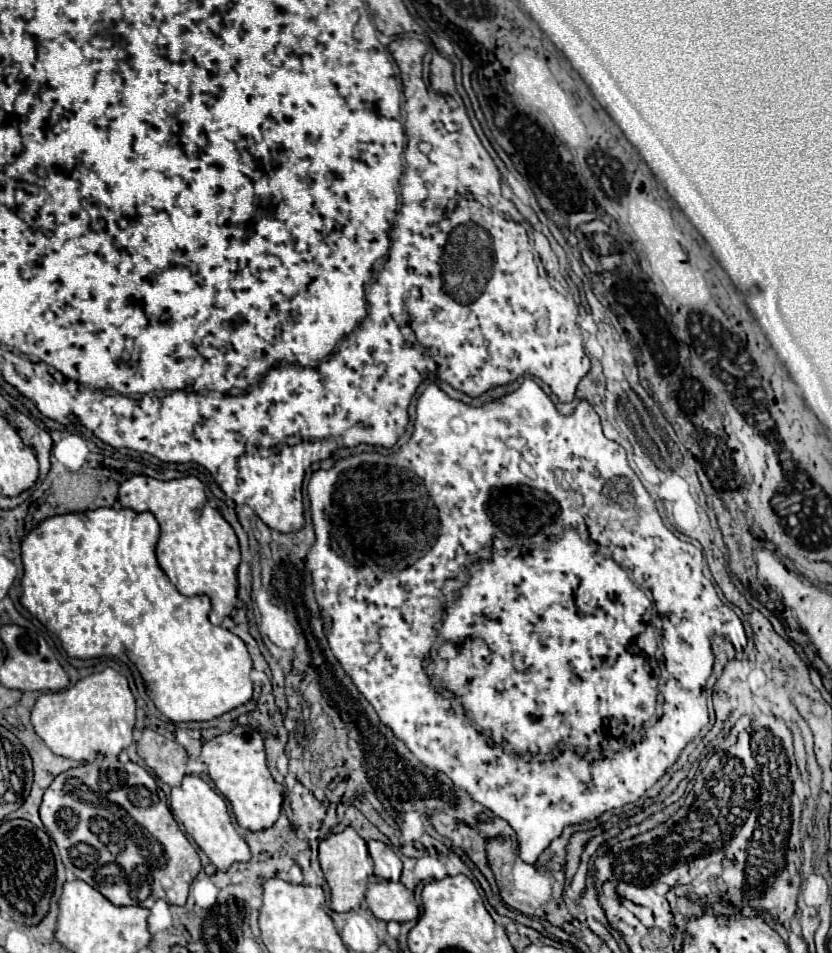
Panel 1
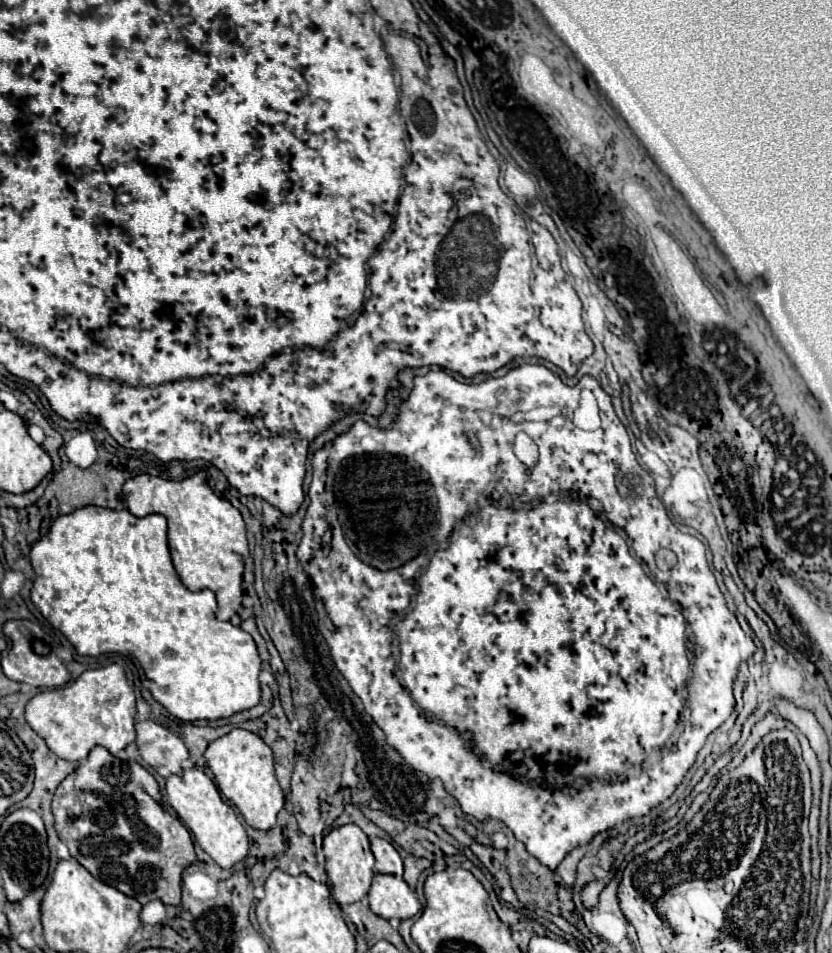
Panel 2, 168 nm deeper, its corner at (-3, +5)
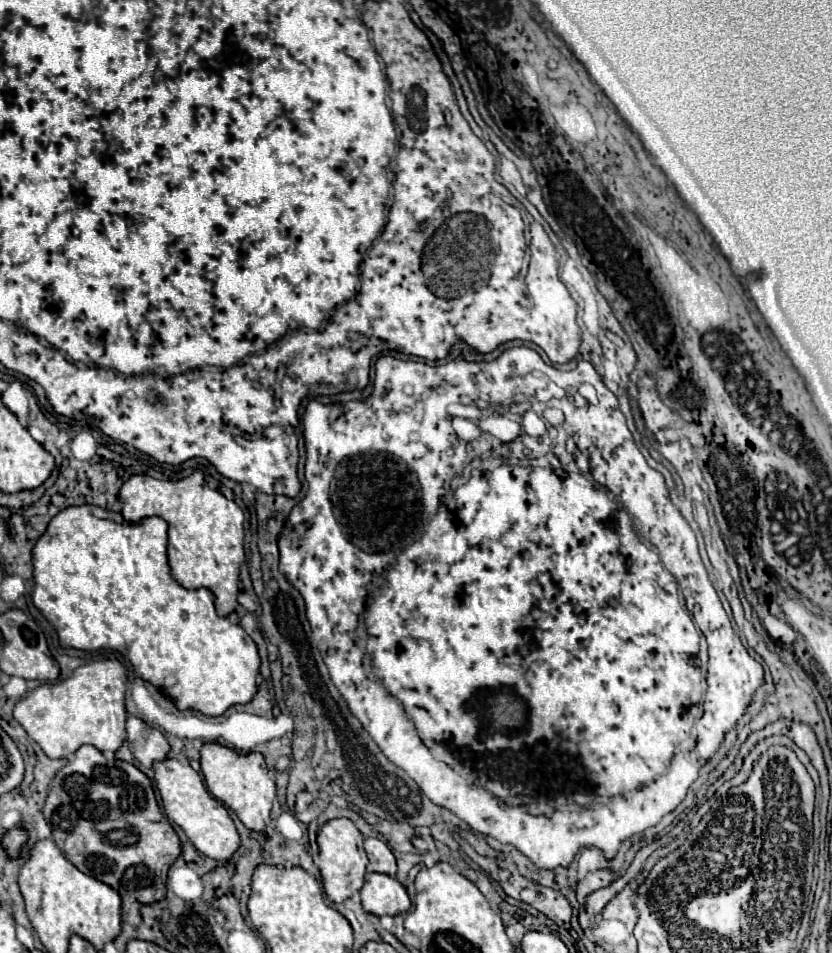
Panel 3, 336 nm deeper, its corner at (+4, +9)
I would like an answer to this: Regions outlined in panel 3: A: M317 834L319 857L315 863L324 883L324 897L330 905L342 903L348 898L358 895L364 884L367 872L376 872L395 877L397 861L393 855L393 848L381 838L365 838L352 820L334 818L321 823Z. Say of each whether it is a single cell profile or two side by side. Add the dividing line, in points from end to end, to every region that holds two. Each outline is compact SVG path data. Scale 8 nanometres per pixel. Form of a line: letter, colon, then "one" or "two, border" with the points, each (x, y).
A: two, border (364, 837), (362, 845), (368, 859), (366, 865), (368, 871)

